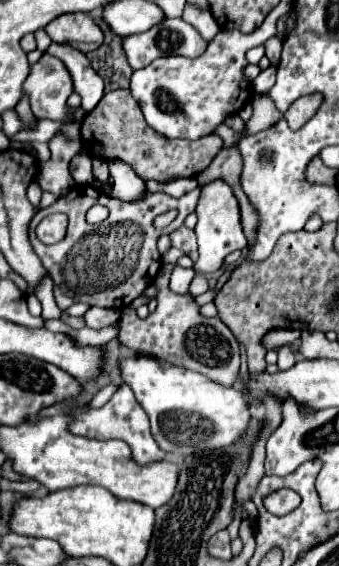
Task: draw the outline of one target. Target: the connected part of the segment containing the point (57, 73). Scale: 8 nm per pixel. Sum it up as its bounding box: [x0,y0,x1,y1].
[23,54,73,120]

